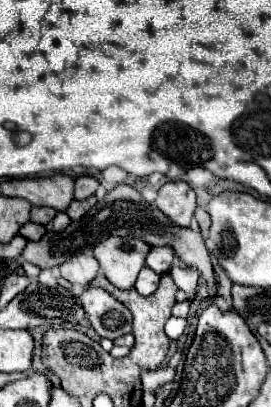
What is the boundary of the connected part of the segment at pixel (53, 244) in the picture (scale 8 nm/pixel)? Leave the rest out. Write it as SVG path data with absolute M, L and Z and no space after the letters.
M115 186L81 220L71 222L61 232L51 230L47 234L43 234L43 238L39 242L27 242L21 256L27 262L33 262L41 268L53 268L53 266L59 266L63 260L67 260L71 256L71 250L73 250L73 254L91 254L93 246L97 242L101 242L103 238L127 236L127 234L131 234L131 230L133 230L133 236L147 240L149 246L167 246L169 244L175 250L175 254L181 258L181 262L199 270L203 282L207 284L209 298L217 300L217 278L215 278L213 266L209 262L209 252L205 248L201 234L193 232L191 228L179 228L179 226L171 224L161 210L157 210L153 204L145 204L141 194L133 186Z

